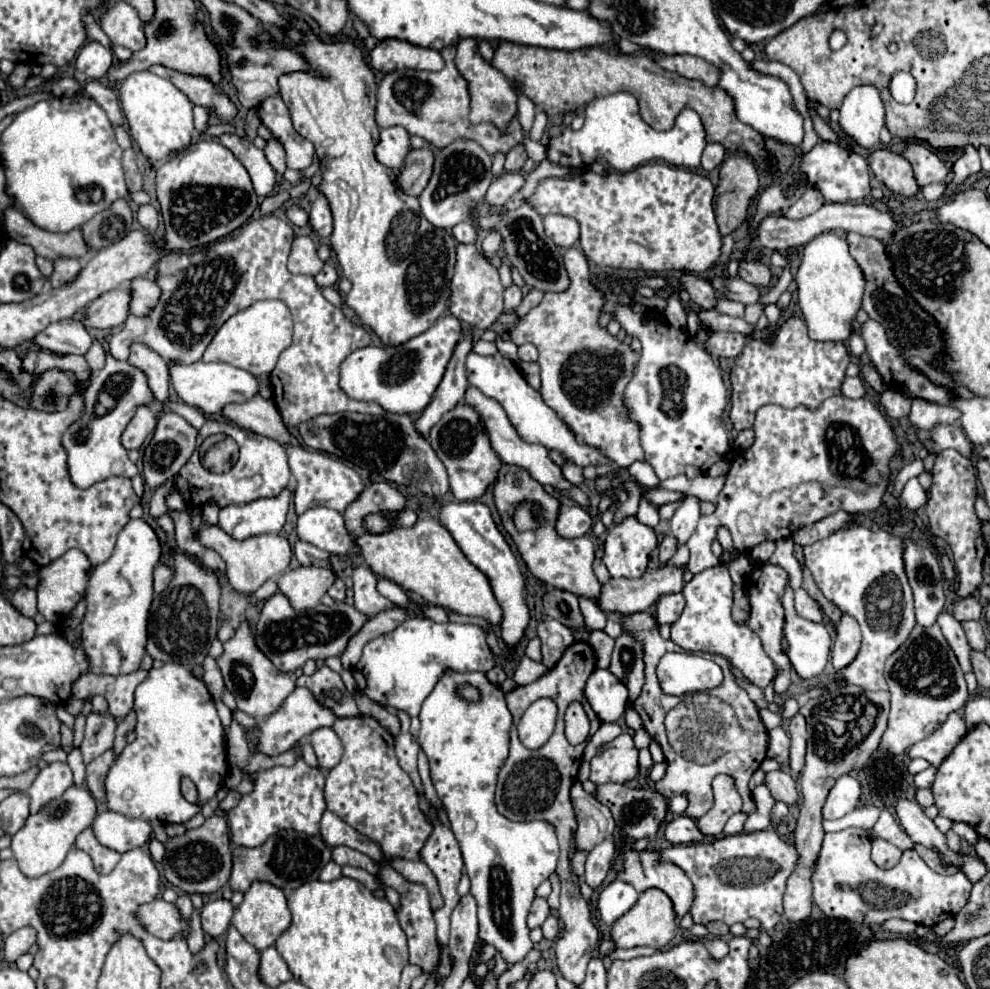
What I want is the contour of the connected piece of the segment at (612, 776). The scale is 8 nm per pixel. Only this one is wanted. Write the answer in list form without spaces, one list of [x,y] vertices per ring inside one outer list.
[[[623,732],[593,756],[589,780],[593,784],[605,782],[625,784],[633,780],[637,774],[639,774],[637,748],[633,744],[633,738],[627,732]]]

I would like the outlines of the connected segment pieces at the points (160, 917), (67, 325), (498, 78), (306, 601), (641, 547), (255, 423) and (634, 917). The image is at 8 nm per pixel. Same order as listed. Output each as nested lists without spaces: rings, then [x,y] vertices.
[[[161,896],[149,904],[141,904],[137,908],[135,916],[149,934],[153,934],[161,940],[169,940],[179,932],[183,932],[183,934],[189,932],[189,924],[181,918],[175,904],[165,902]]]
[[[63,320],[63,322],[49,324],[35,338],[35,342],[41,348],[47,348],[57,354],[85,354],[91,348],[93,338],[81,322]]]
[[[473,38],[461,40],[457,44],[457,56],[455,56],[455,66],[461,72],[461,76],[467,80],[469,86],[469,98],[471,98],[471,114],[469,120],[473,124],[479,122],[491,122],[493,126],[497,126],[503,132],[507,132],[507,126],[511,124],[513,116],[517,114],[517,92],[511,86],[511,82],[491,64],[483,62],[483,58],[479,56],[479,48],[477,42]]]
[[[295,568],[287,570],[279,580],[279,592],[287,596],[291,606],[295,610],[305,610],[305,608],[315,608],[321,604],[323,594],[331,588],[335,582],[335,574],[325,568]]]
[[[615,506],[603,514],[603,524],[605,524],[605,528],[609,530],[609,536],[607,536],[607,540],[605,540],[605,556],[603,556],[603,562],[605,562],[611,578],[639,578],[639,576],[643,576],[643,572],[647,570],[649,554],[651,554],[651,552],[655,550],[655,546],[657,546],[655,532],[653,532],[653,528],[641,524],[641,522],[639,522],[637,518],[633,518],[633,516],[615,526],[615,524],[613,524],[613,512],[615,512]]]
[[[253,396],[247,404],[227,404],[223,408],[223,416],[235,422],[245,430],[253,430],[255,434],[273,438],[281,444],[299,444],[295,436],[289,434],[285,428],[279,410],[275,408],[273,400],[263,400],[261,396]]]
[[[649,888],[639,896],[637,904],[613,924],[611,938],[617,948],[635,948],[635,946],[661,948],[673,940],[675,928],[677,928],[677,920],[669,896],[659,888]]]

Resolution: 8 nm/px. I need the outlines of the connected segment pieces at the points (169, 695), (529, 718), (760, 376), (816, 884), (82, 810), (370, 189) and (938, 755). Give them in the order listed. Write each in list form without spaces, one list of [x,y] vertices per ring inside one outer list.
[[[167,662],[161,668],[151,668],[147,680],[137,686],[135,712],[135,742],[125,746],[105,780],[107,804],[115,812],[147,822],[187,822],[201,808],[183,798],[181,778],[191,778],[197,786],[199,800],[205,802],[217,794],[227,776],[223,726],[209,688],[191,668]]]
[[[539,698],[535,700],[523,714],[517,732],[519,740],[523,742],[525,748],[541,748],[549,738],[555,728],[555,718],[557,718],[557,708],[555,702],[549,698]]]
[[[799,316],[787,318],[775,336],[771,340],[755,340],[739,332],[713,332],[711,338],[705,342],[705,350],[711,356],[721,356],[721,358],[735,358],[735,366],[731,370],[731,412],[729,418],[735,426],[735,430],[745,430],[753,426],[755,420],[755,408],[761,408],[763,404],[779,404],[783,408],[797,408],[797,406],[807,406],[807,408],[817,408],[825,398],[837,396],[839,386],[845,378],[845,370],[851,362],[851,356],[845,348],[843,342],[817,342],[807,336],[807,326]]]
[[[845,828],[835,834],[825,834],[823,848],[819,852],[819,858],[811,874],[813,900],[825,916],[851,920],[851,922],[867,922],[867,924],[881,924],[889,918],[901,918],[901,920],[909,920],[915,924],[935,926],[939,920],[945,920],[951,914],[955,916],[967,904],[973,884],[967,880],[963,872],[953,874],[953,876],[937,874],[919,858],[915,850],[905,850],[901,856],[901,862],[895,868],[881,870],[871,862],[869,852],[871,852],[871,832],[865,828]]]
[[[71,786],[61,798],[49,802],[41,812],[27,818],[25,826],[11,838],[11,850],[13,858],[19,864],[19,870],[27,878],[39,878],[51,870],[55,870],[67,856],[67,852],[73,848],[75,838],[93,824],[97,816],[95,800],[87,788]]]
[[[311,30],[305,32],[303,48],[295,48],[311,64],[313,72],[293,72],[279,78],[281,98],[291,112],[293,128],[315,144],[323,180],[317,190],[327,198],[333,214],[333,234],[329,236],[343,276],[353,284],[345,304],[355,310],[363,326],[369,326],[385,346],[405,344],[423,334],[445,314],[451,296],[451,278],[455,268],[455,238],[445,230],[431,226],[419,210],[419,200],[401,192],[395,182],[397,172],[375,160],[373,148],[379,140],[375,124],[375,76],[363,60],[361,50],[351,42],[323,42]]]
[[[953,712],[949,714],[947,722],[941,724],[929,738],[917,742],[909,750],[909,758],[925,758],[931,762],[931,766],[939,766],[943,762],[943,756],[955,748],[955,744],[965,736],[965,720]]]

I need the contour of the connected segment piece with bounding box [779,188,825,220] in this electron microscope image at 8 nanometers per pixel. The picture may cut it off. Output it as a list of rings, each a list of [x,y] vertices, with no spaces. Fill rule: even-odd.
[[[809,188],[803,192],[803,196],[797,202],[793,202],[787,210],[783,210],[779,214],[785,218],[791,218],[791,220],[801,220],[801,218],[817,212],[823,204],[825,204],[825,200],[823,200],[821,192],[817,192],[815,188]]]

